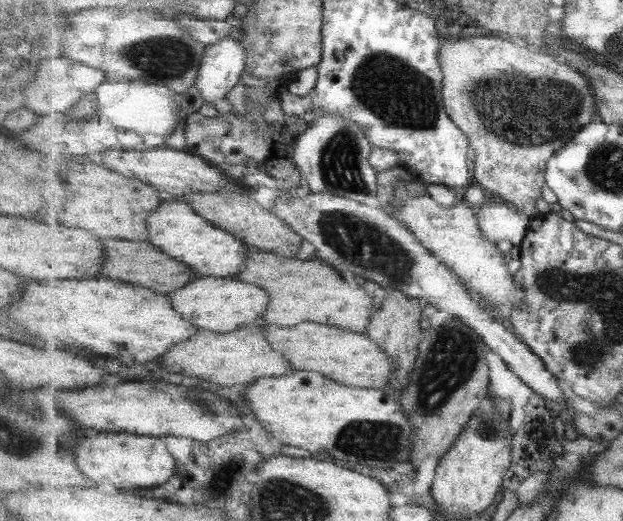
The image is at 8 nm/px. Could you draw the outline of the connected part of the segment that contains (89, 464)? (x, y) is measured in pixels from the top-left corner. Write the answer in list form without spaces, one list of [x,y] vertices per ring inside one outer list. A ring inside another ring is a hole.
[[[103,432],[95,438],[83,438],[77,446],[78,469],[93,482],[111,482],[117,488],[155,488],[167,486],[169,478],[177,473],[175,458],[159,437],[133,436],[126,432]]]

